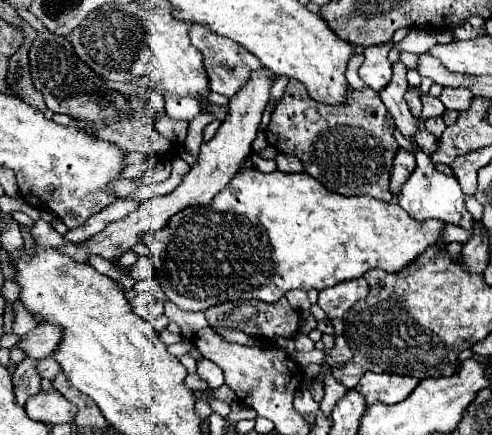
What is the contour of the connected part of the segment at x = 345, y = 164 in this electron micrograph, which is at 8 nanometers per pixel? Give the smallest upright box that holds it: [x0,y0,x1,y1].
[266,80,398,202]

